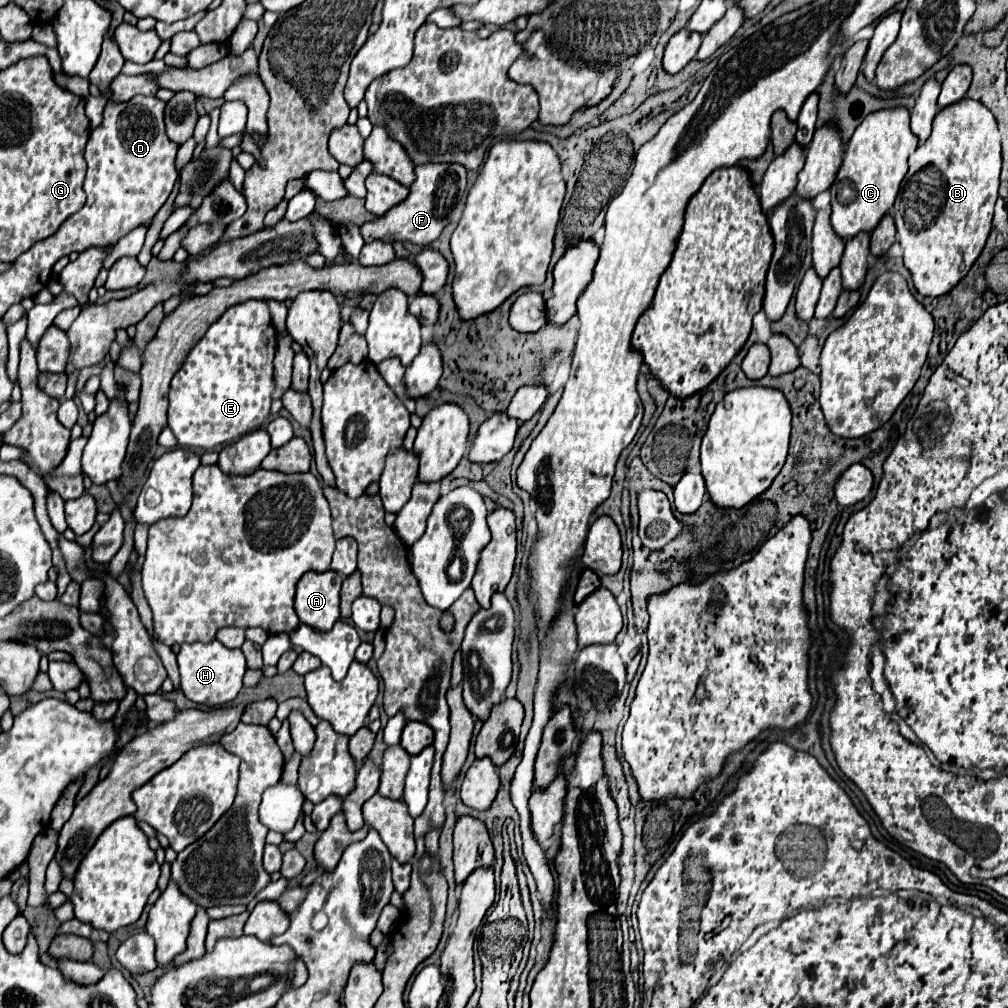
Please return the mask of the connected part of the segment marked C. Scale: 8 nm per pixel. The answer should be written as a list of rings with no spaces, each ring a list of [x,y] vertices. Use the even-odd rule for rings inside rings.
[[[906,108],[880,110],[870,114],[850,138],[840,172],[830,188],[834,232],[848,240],[860,232],[872,232],[882,216],[892,208],[900,182],[908,170],[908,156],[916,150],[918,138],[910,132]]]

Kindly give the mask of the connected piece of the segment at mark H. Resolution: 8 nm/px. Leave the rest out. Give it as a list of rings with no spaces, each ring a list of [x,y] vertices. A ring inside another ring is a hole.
[[[218,640],[202,644],[182,644],[178,652],[178,668],[182,676],[182,692],[188,700],[206,706],[222,706],[238,696],[242,690],[242,678],[246,672],[246,660],[242,650],[230,650]]]

